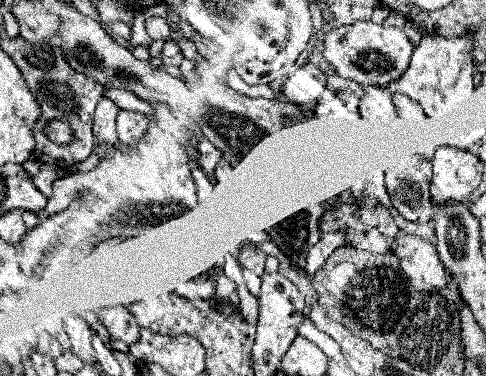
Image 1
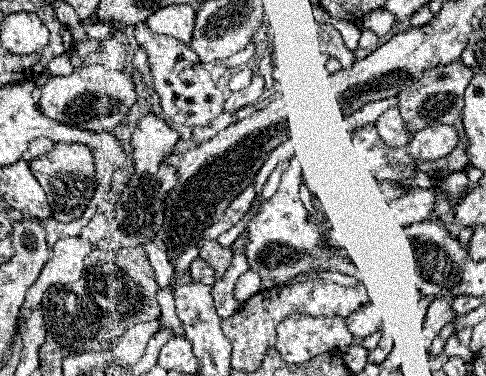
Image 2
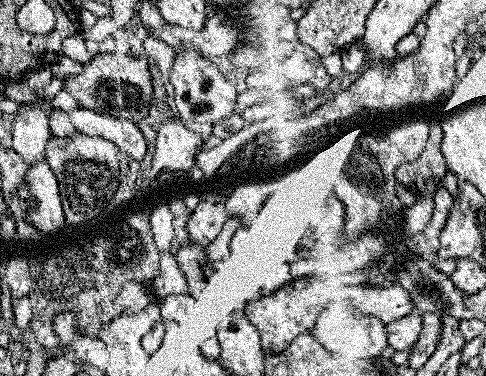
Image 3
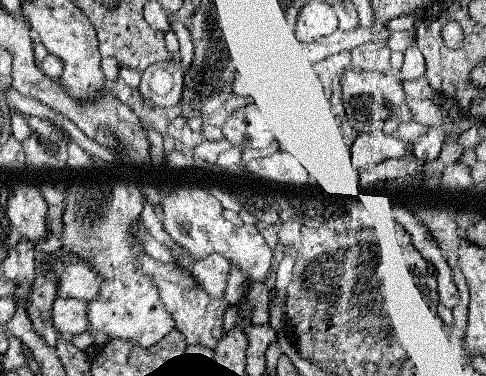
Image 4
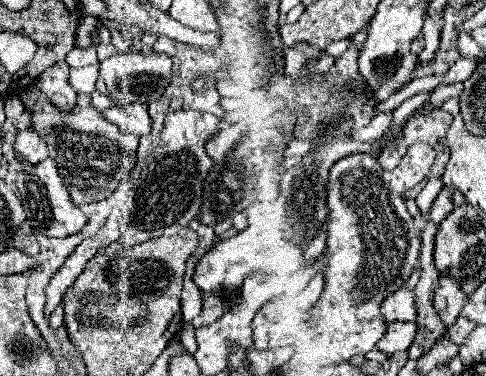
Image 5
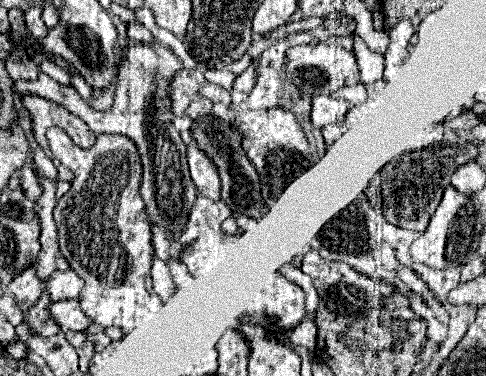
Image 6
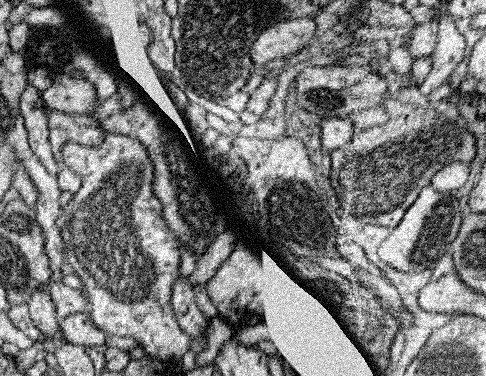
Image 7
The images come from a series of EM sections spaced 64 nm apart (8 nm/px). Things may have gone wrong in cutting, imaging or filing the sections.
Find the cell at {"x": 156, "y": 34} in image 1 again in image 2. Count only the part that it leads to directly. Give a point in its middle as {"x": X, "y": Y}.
{"x": 323, "y": 38}

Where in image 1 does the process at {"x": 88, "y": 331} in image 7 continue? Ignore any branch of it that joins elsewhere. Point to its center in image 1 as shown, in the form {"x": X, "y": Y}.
{"x": 118, "y": 322}

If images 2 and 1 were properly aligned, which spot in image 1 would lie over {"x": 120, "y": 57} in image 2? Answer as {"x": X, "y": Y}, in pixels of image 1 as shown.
{"x": 335, "y": 13}

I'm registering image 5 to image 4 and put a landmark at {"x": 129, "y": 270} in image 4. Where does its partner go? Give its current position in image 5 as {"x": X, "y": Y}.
{"x": 343, "y": 297}

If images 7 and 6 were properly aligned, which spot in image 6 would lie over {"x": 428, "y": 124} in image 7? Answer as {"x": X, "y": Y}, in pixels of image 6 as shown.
{"x": 440, "y": 136}

